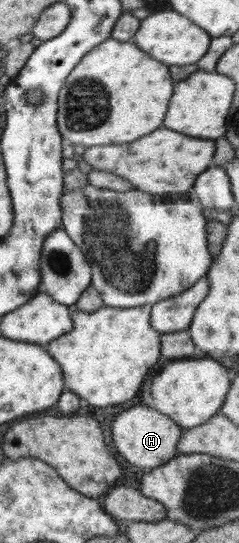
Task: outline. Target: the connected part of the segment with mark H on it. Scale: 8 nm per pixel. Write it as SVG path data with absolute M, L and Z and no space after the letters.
M132 407L120 413L112 425L112 439L116 449L126 457L128 463L141 469L151 470L160 467L178 454L178 440L184 429L174 423L170 417L154 411L150 407Z

